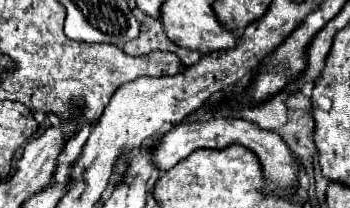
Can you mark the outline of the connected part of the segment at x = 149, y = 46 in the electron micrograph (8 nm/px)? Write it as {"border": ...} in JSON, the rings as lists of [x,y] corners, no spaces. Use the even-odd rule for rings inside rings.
{"border":[[[144,16],[140,22],[140,36],[124,46],[124,52],[130,56],[144,56],[146,52],[164,50],[164,52],[176,52],[178,44],[172,44],[168,40],[164,26],[160,20],[154,20],[150,16]]]}

